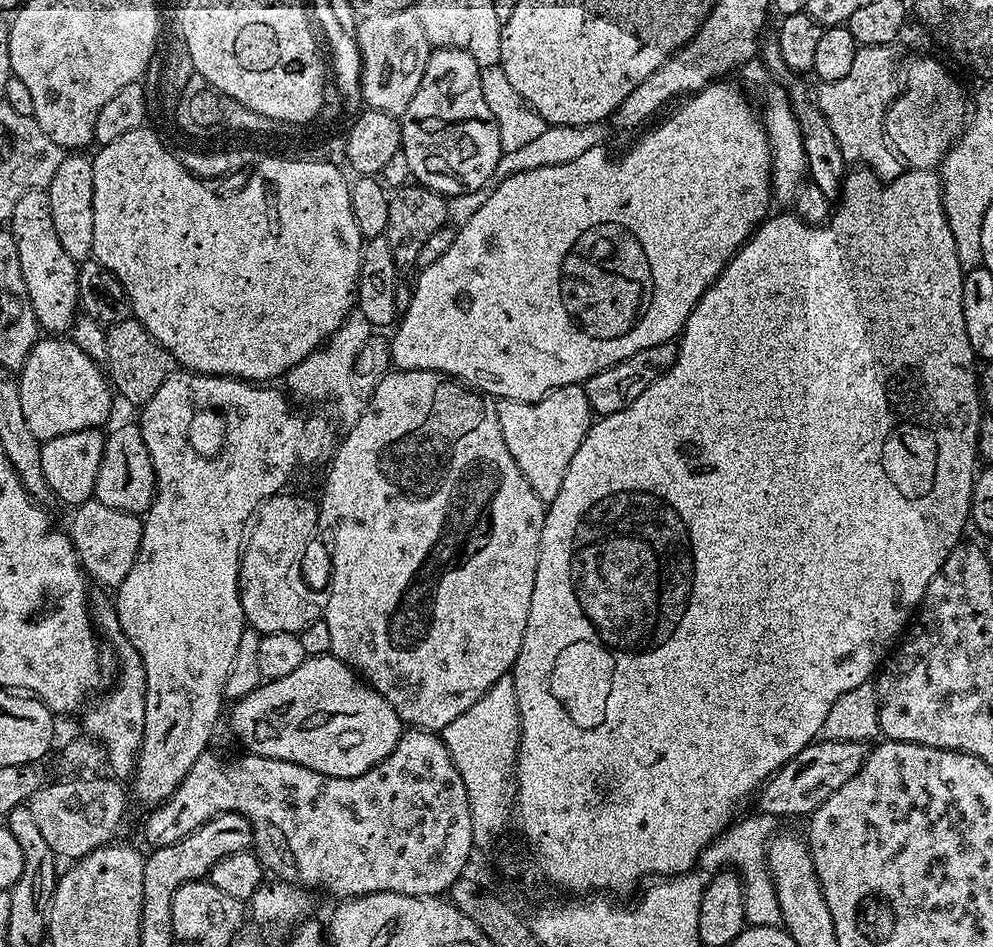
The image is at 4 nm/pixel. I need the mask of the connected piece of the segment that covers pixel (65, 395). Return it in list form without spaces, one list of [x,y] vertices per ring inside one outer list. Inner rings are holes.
[[[41,338],[30,350],[24,367],[18,373],[20,393],[22,394],[22,411],[26,413],[26,422],[30,430],[42,442],[53,440],[62,434],[74,434],[74,430],[100,428],[112,412],[114,389],[101,365],[95,364],[78,346],[68,338]]]

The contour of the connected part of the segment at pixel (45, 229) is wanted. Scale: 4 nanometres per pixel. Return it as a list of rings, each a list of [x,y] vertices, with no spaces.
[[[35,188],[18,198],[10,230],[18,246],[18,259],[22,261],[22,278],[26,278],[26,290],[30,290],[30,302],[41,329],[48,334],[67,333],[78,315],[78,264],[62,250],[62,242],[58,242],[54,218],[50,215],[50,198],[45,189]]]

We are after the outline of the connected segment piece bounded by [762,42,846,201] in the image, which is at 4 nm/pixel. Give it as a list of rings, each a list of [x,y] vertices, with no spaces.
[[[774,42],[763,45],[762,64],[767,71],[768,68],[772,71],[772,76],[776,79],[773,81],[788,92],[794,118],[797,119],[798,129],[801,131],[802,147],[805,150],[806,166],[808,167],[807,179],[814,186],[818,186],[818,190],[822,190],[822,194],[826,194],[828,200],[835,201],[843,189],[846,175],[846,162],[842,158],[842,150],[838,150],[838,138],[834,138],[834,133],[830,131],[826,118],[822,118],[822,112],[816,107],[816,101],[810,88],[808,92],[807,86],[800,81],[803,79],[797,73],[791,72],[786,62],[782,62],[782,54]]]

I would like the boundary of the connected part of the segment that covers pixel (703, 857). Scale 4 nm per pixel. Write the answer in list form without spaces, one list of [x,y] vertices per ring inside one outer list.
[[[755,814],[737,819],[727,831],[702,850],[698,861],[699,871],[715,874],[731,866],[744,883],[744,918],[752,926],[776,926],[781,923],[780,907],[776,897],[776,883],[768,870],[768,846],[777,835],[777,817]]]

